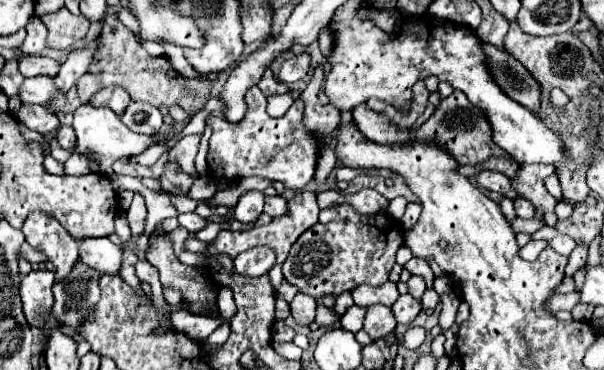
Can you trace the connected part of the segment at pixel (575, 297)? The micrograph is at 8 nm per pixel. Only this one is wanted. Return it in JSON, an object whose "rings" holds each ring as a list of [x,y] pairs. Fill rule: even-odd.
{"rings":[[[567,293],[567,295],[551,295],[545,303],[545,309],[549,313],[557,313],[557,311],[571,311],[575,305],[579,303],[579,293]]]}

